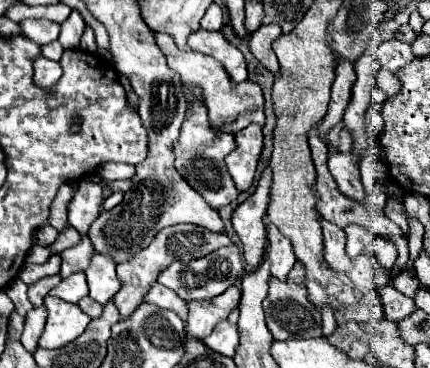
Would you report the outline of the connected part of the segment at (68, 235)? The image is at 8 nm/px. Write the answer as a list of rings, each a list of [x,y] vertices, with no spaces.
[[[68,226],[64,232],[58,234],[58,238],[54,242],[54,250],[56,252],[62,252],[62,250],[66,250],[70,246],[76,246],[78,242],[80,242],[80,234],[72,226]]]

